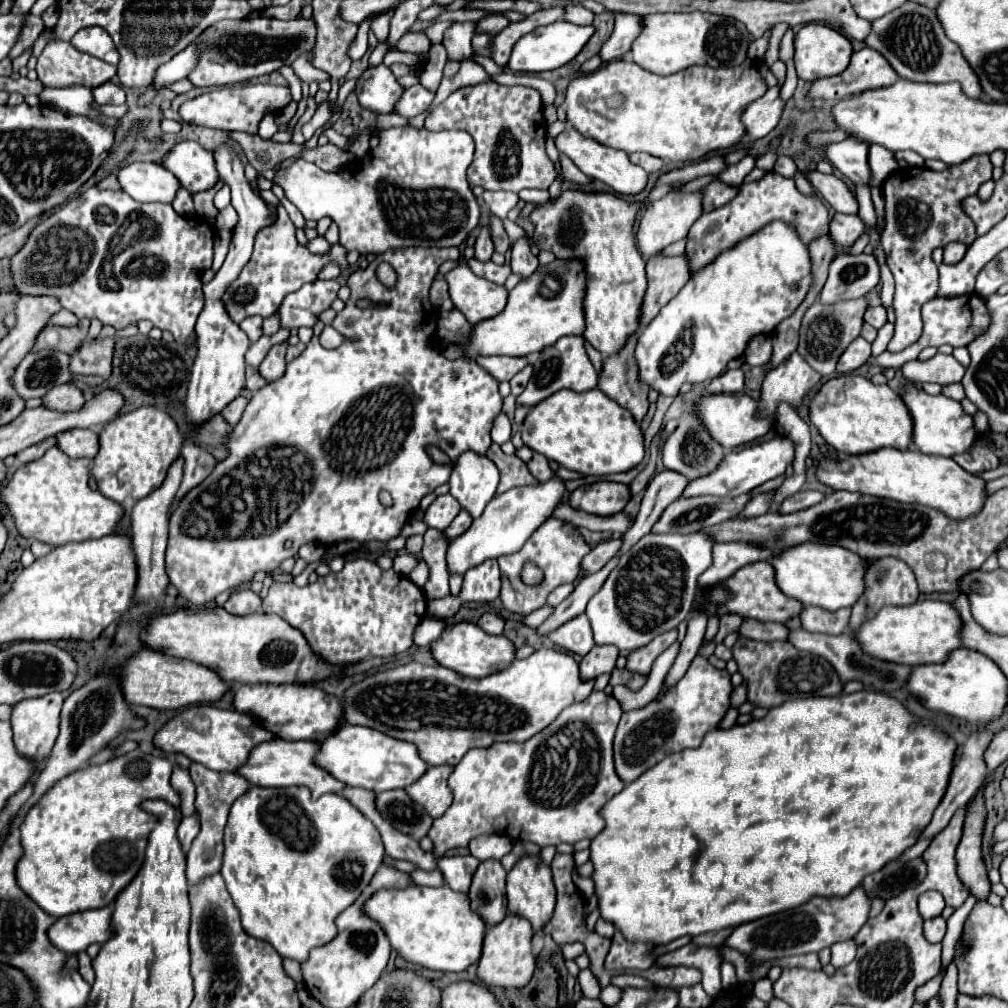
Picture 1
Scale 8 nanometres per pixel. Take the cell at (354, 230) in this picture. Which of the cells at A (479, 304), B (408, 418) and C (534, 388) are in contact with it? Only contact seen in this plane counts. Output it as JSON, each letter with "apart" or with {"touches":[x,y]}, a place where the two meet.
{"A":"apart","B":{"touches":[417,245]},"C":"apart"}

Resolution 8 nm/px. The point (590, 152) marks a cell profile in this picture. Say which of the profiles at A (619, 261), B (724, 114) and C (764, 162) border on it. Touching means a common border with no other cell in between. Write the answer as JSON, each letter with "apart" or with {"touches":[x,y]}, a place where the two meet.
{"A":{"touches":[616,194]},"B":{"touches":[595,140]},"C":"apart"}

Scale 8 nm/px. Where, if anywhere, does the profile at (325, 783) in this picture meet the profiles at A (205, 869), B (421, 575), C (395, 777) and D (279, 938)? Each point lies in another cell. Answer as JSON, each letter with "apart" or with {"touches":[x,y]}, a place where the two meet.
{"A":{"touches":[243,777]},"B":"apart","C":{"touches":[324,769]},"D":{"touches":[296,785]}}

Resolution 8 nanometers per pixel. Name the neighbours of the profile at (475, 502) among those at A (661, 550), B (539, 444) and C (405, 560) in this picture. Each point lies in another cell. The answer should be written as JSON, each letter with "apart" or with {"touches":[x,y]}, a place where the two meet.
{"A":"apart","B":"apart","C":"apart"}

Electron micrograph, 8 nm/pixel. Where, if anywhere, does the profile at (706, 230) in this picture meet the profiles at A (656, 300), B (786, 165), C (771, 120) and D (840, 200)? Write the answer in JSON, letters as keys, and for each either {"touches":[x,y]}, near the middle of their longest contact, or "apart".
{"A":{"touches":[688,261]},"B":{"touches":[782,174]},"C":"apart","D":{"touches":[821,197]}}

